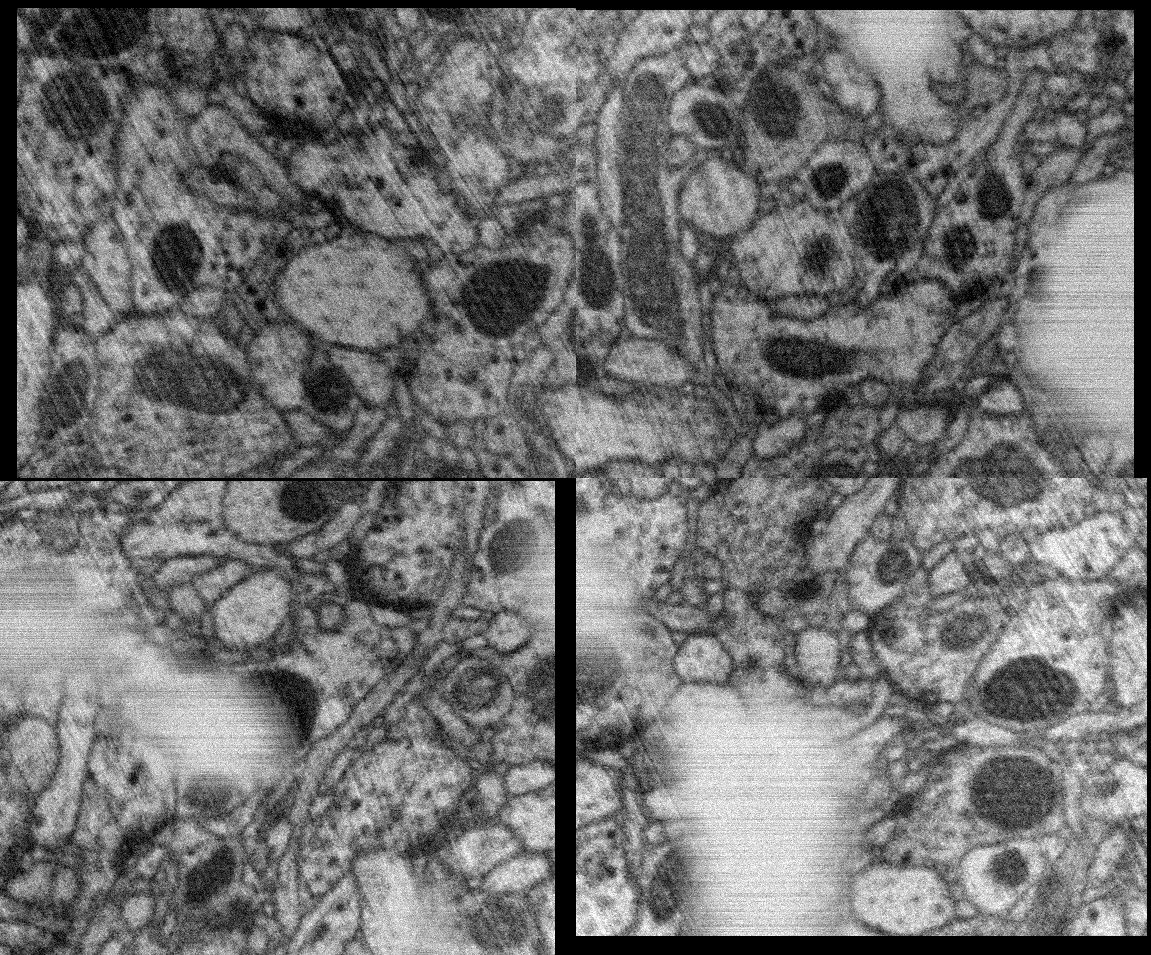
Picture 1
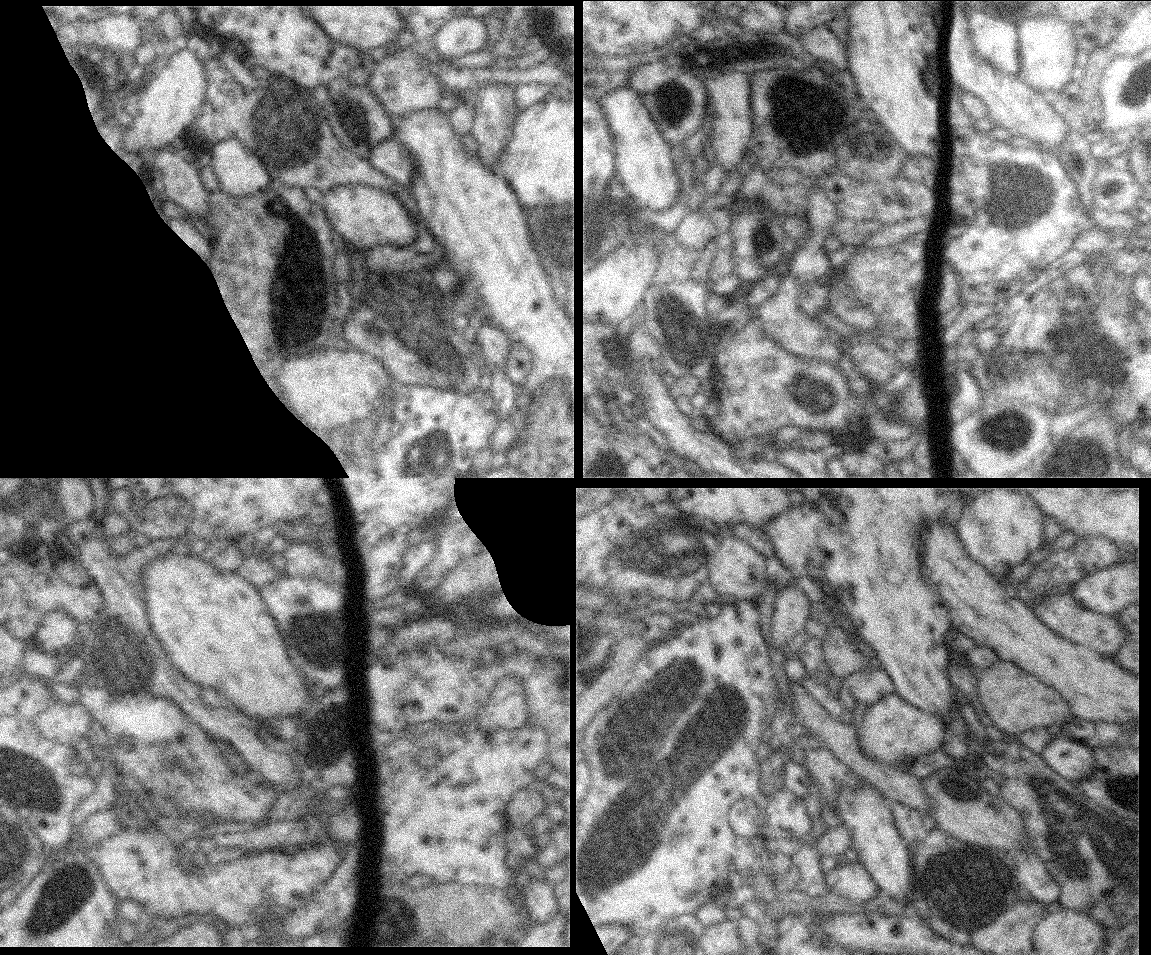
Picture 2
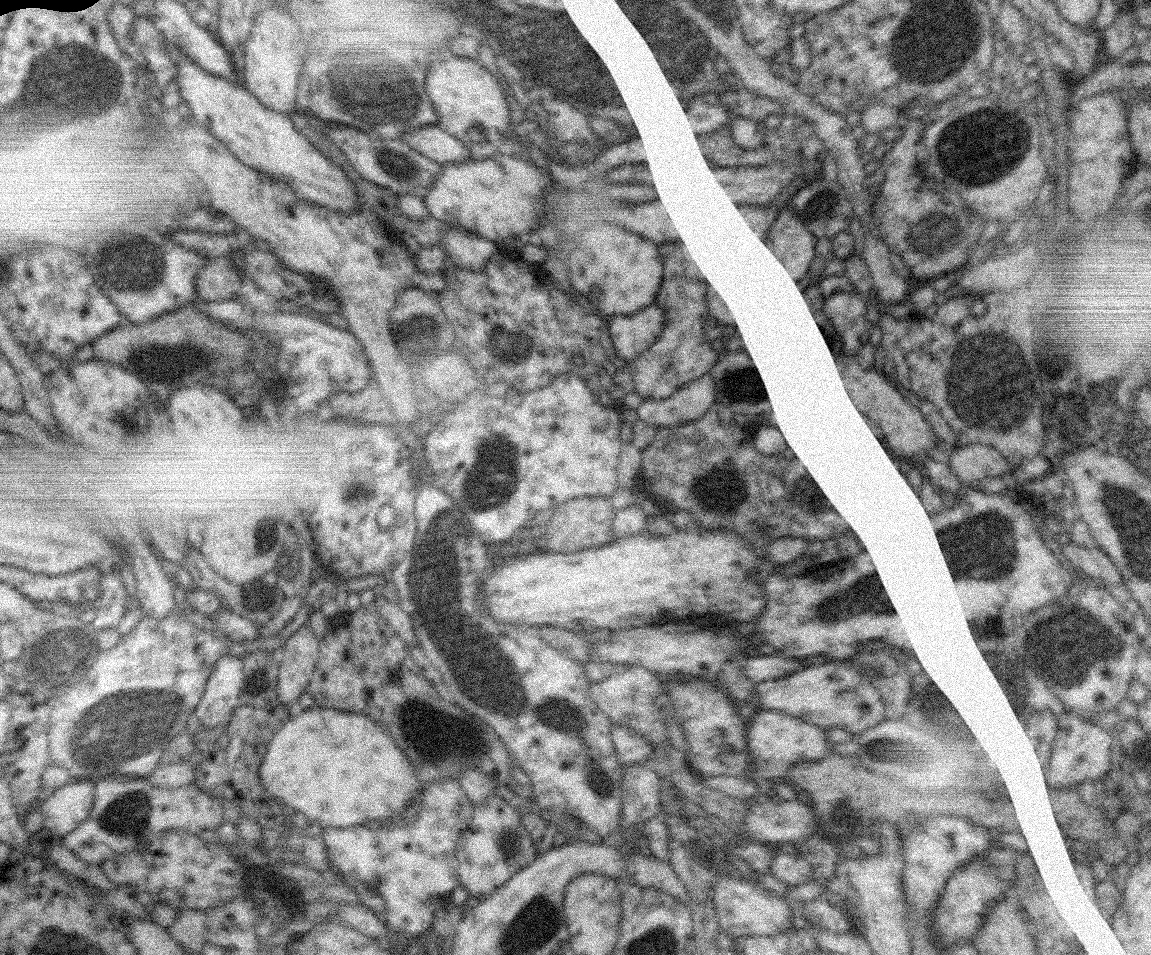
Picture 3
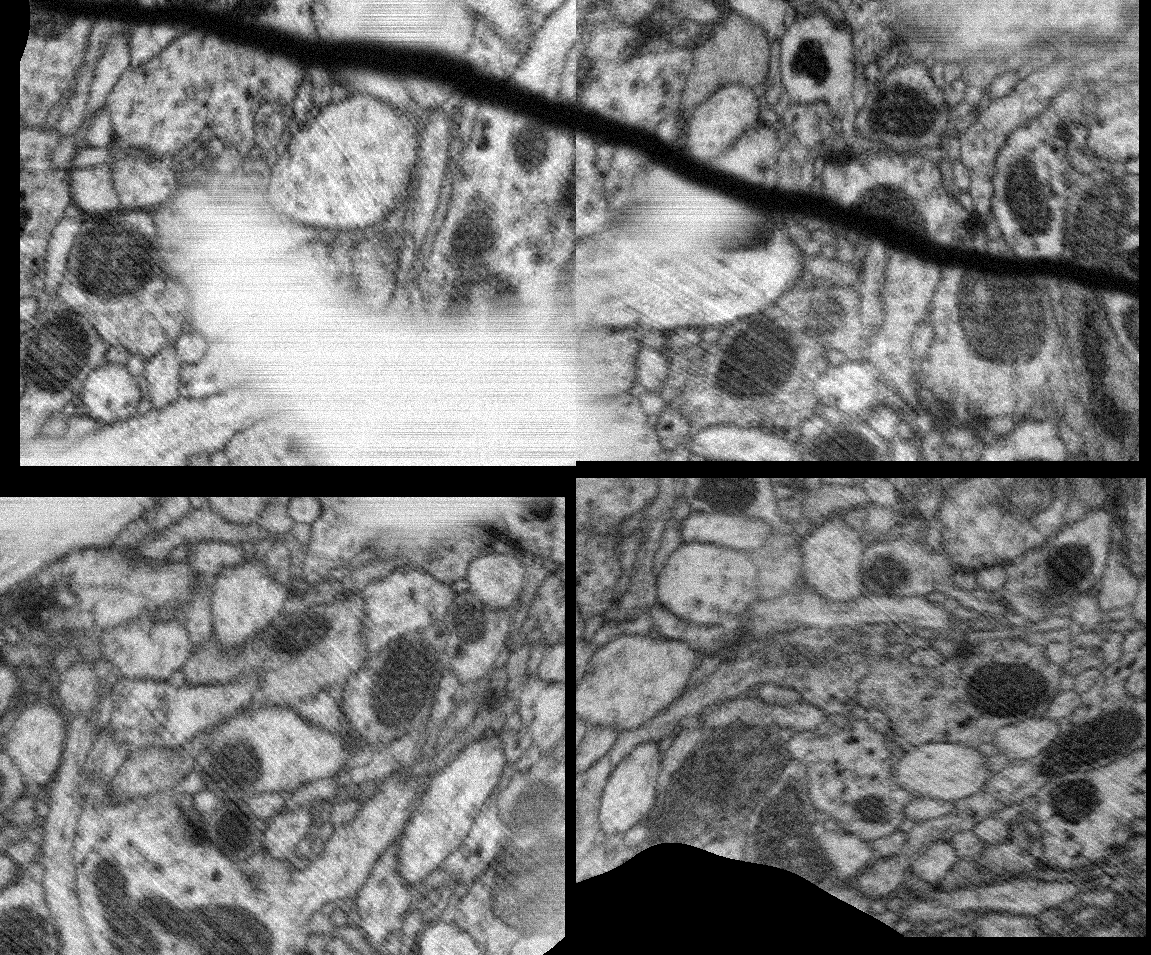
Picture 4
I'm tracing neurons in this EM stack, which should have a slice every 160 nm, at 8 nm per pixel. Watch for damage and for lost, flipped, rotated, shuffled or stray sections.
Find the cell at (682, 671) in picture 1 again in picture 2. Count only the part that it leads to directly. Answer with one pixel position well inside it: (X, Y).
(642, 161)

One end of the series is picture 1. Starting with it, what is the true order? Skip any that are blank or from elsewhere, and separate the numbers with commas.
1, 3, 4, 2

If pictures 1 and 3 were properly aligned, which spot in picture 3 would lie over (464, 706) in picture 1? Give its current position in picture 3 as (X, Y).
(407, 323)

